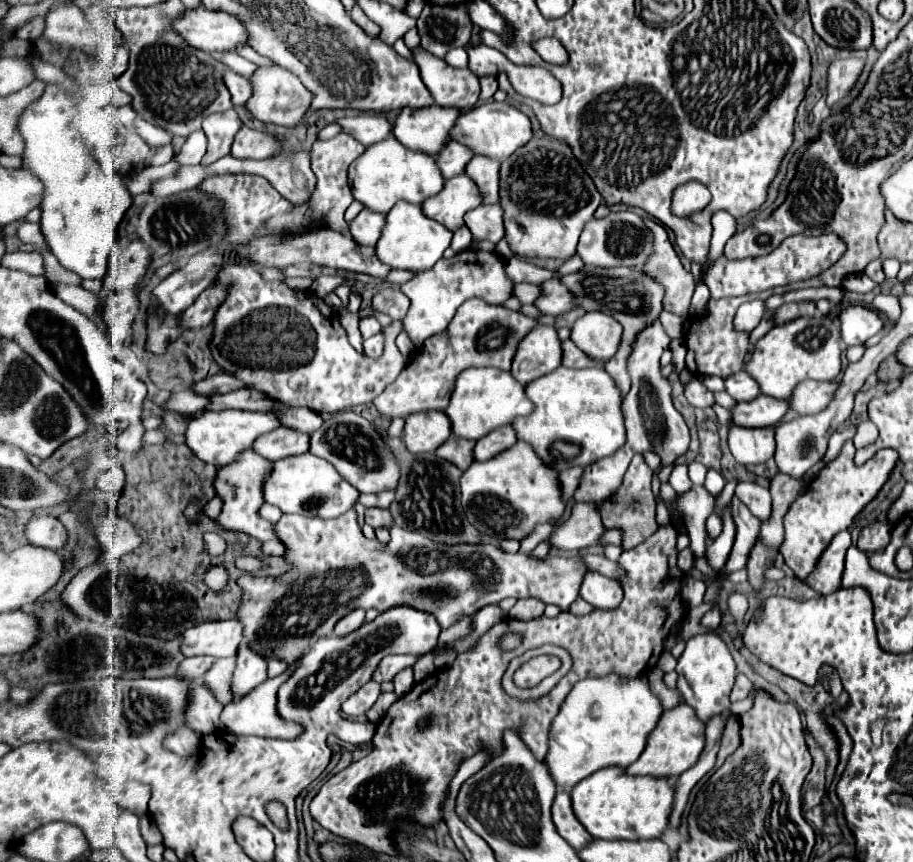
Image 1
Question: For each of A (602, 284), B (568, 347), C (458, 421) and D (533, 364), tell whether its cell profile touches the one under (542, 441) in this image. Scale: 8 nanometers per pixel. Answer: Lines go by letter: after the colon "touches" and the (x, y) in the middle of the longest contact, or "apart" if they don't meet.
A: touches (612, 380)
B: touches (579, 368)
C: touches (531, 401)
D: touches (542, 375)

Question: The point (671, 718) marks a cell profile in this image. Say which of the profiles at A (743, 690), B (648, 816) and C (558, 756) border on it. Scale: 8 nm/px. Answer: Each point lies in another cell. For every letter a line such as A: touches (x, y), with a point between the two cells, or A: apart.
A: apart
B: touches (646, 775)
C: touches (646, 741)

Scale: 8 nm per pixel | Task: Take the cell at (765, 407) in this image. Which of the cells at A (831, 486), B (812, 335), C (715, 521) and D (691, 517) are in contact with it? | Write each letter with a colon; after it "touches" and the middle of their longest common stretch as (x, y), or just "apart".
A: apart
B: touches (771, 396)
C: apart
D: apart

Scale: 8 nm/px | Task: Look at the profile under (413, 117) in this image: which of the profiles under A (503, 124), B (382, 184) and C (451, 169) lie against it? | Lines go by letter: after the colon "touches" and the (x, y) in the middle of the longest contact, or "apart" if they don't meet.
A: touches (453, 124)
B: touches (409, 147)
C: touches (442, 147)

